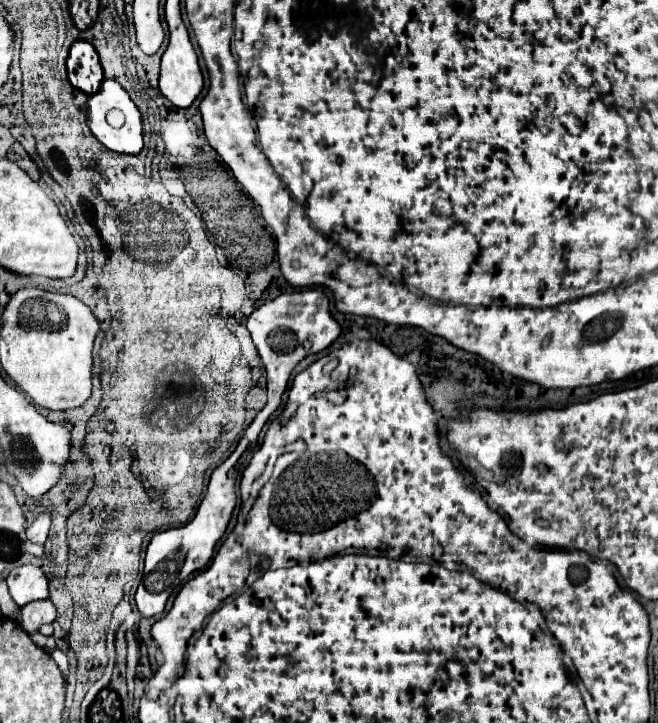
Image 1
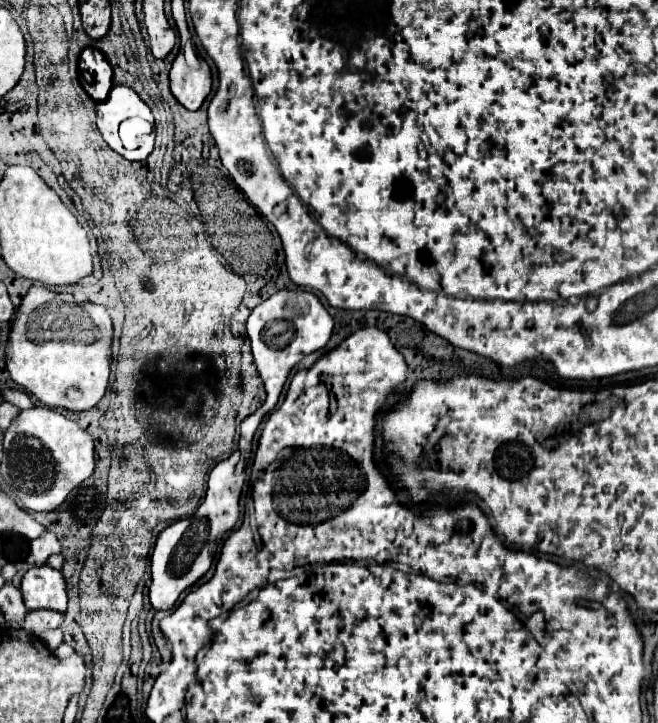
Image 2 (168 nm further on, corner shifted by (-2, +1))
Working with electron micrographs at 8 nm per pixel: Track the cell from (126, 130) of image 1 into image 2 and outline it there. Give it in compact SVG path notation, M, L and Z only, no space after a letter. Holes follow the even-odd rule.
M114 86L104 102L96 104L98 114L98 130L102 132L108 146L124 156L126 160L146 160L154 148L154 144L148 140L140 150L126 150L118 138L118 124L130 116L140 116L148 122L154 122L154 116L150 108L140 100L140 96L128 88L128 86Z

